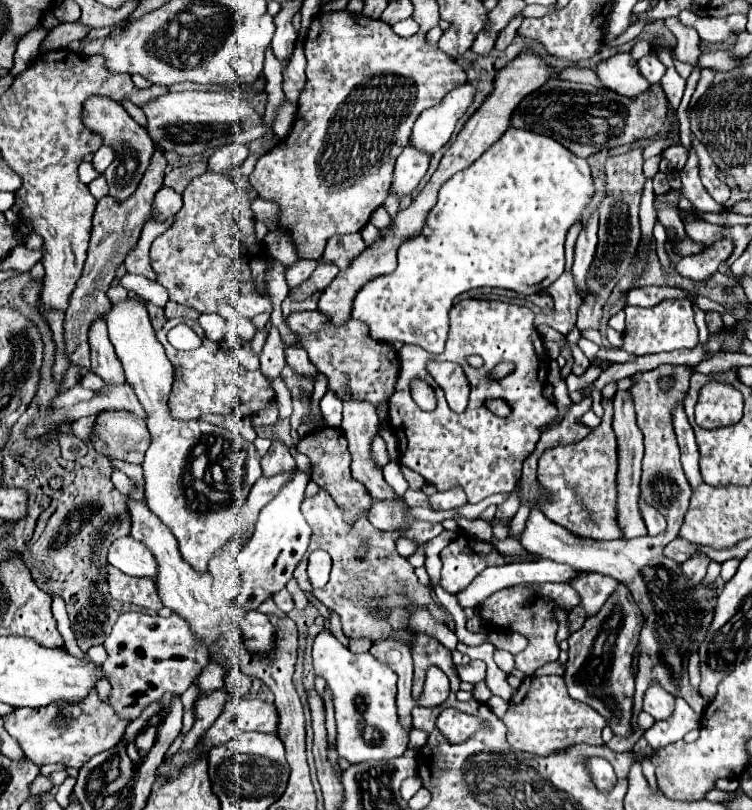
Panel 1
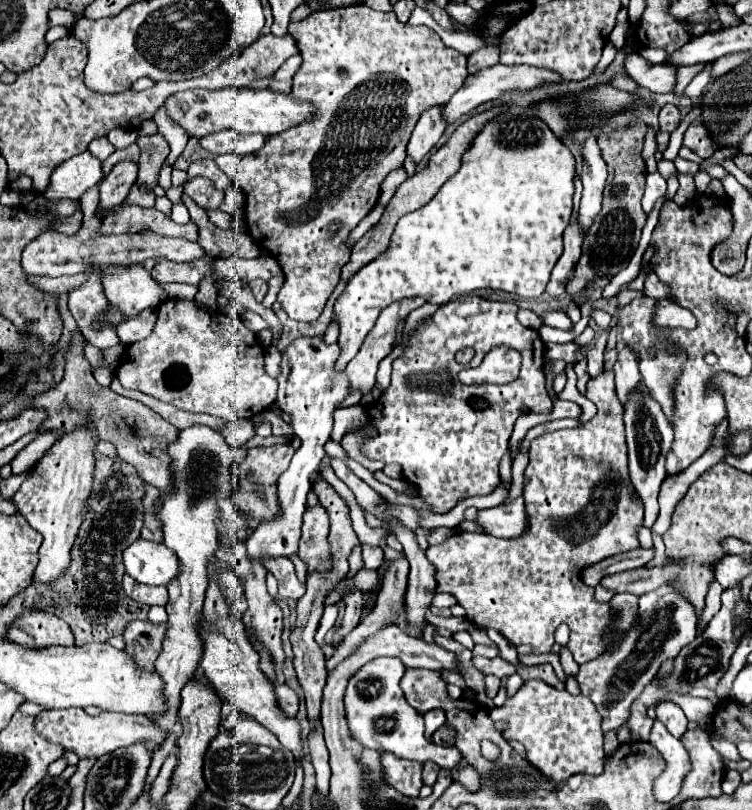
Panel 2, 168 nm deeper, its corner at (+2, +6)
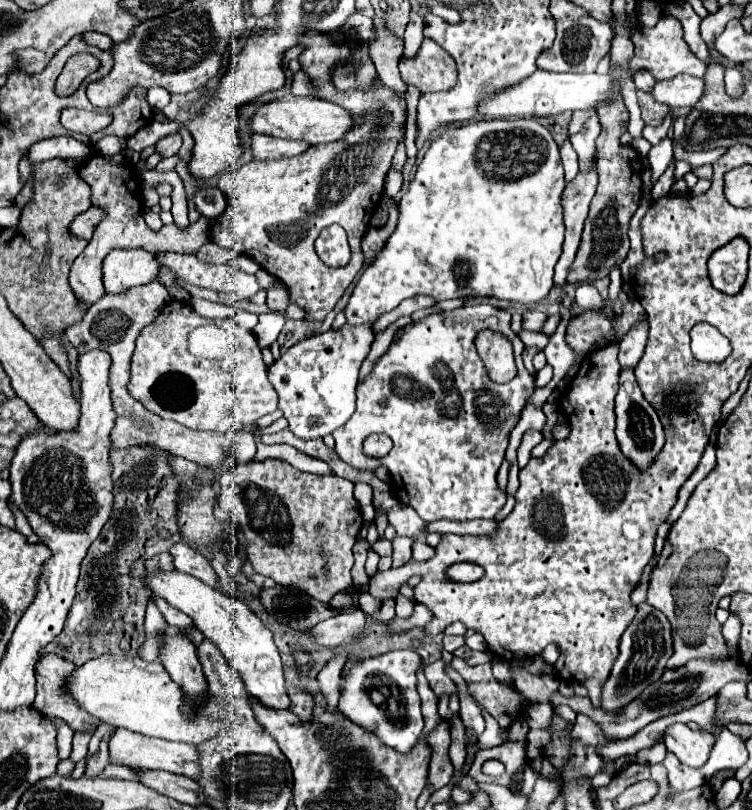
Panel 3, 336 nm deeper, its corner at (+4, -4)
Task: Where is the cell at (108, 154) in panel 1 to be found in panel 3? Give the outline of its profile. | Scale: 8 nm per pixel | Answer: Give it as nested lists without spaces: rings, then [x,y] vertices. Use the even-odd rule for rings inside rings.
[[[104,136],[102,140],[98,140],[96,142],[96,150],[100,152],[100,154],[118,154],[118,152],[122,152],[124,148],[126,148],[128,144],[126,144],[126,140],[122,140],[122,138],[118,138],[118,136]]]

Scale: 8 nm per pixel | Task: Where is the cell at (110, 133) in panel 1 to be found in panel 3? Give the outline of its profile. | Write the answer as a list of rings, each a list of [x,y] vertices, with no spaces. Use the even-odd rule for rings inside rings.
[[[92,206],[92,208],[88,208],[86,212],[82,212],[80,216],[74,218],[74,222],[70,224],[70,232],[76,234],[78,238],[86,238],[86,240],[90,240],[94,228],[98,226],[98,222],[100,222],[104,216],[106,216],[106,214],[104,214],[104,208],[96,208],[96,206]]]

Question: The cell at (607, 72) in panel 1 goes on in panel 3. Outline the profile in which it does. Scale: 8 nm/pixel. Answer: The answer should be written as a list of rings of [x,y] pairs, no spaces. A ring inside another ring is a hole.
[[[678,74],[676,78],[656,82],[650,94],[656,102],[666,104],[670,108],[674,108],[674,106],[692,108],[698,102],[698,98],[702,96],[702,92],[704,92],[704,80],[702,78]]]

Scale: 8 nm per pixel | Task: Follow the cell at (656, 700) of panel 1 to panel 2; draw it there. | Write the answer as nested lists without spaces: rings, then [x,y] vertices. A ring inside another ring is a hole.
[[[660,702],[656,708],[656,718],[668,728],[668,732],[674,738],[682,738],[684,732],[688,730],[688,718],[684,716],[682,708],[676,706],[674,702]]]

